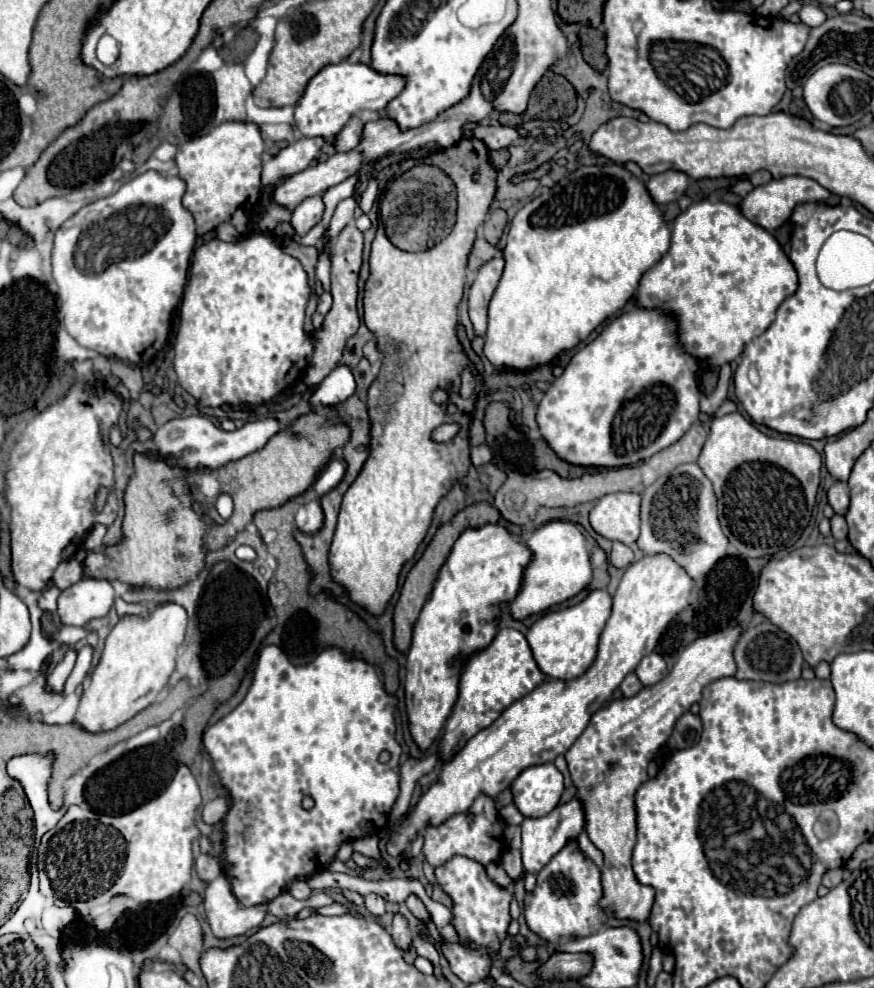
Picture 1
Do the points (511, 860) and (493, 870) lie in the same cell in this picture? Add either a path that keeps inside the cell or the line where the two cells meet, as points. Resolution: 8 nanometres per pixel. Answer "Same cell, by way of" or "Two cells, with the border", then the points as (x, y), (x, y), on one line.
Two cells, with the border (500, 862), (507, 875), (515, 881)

